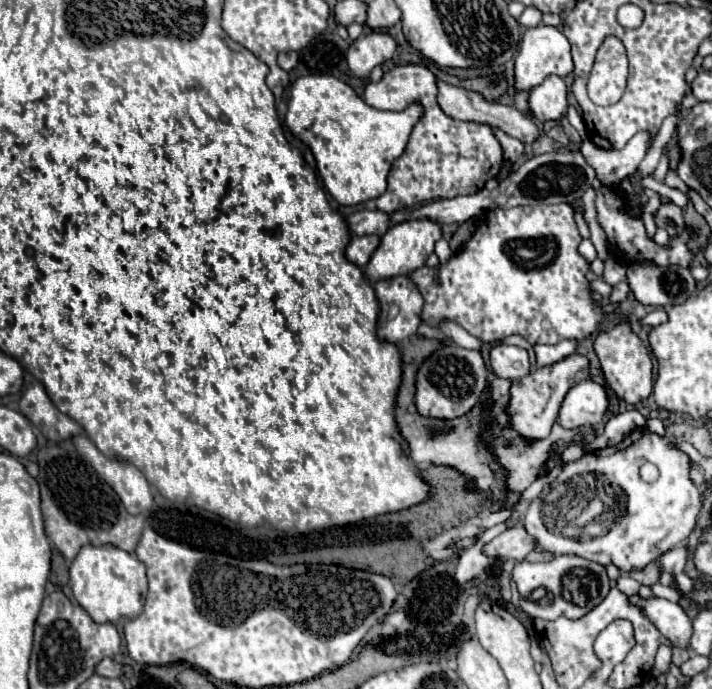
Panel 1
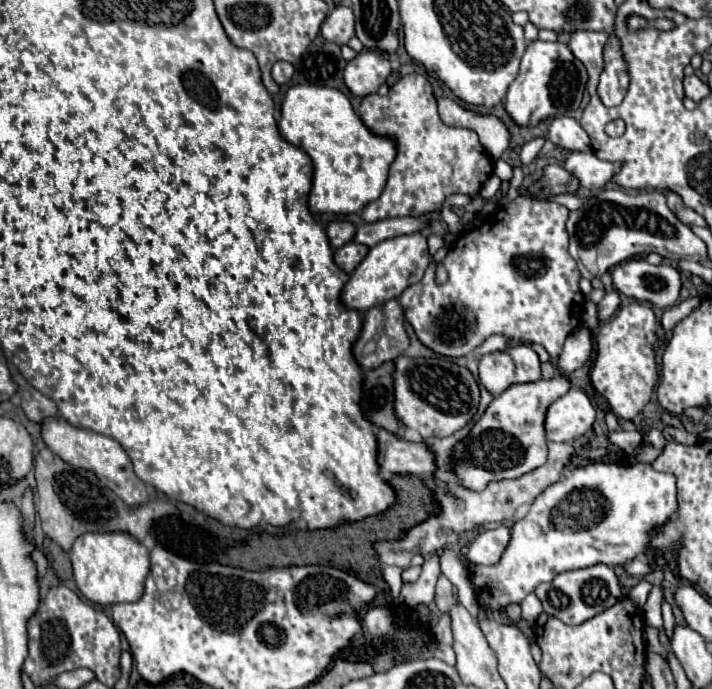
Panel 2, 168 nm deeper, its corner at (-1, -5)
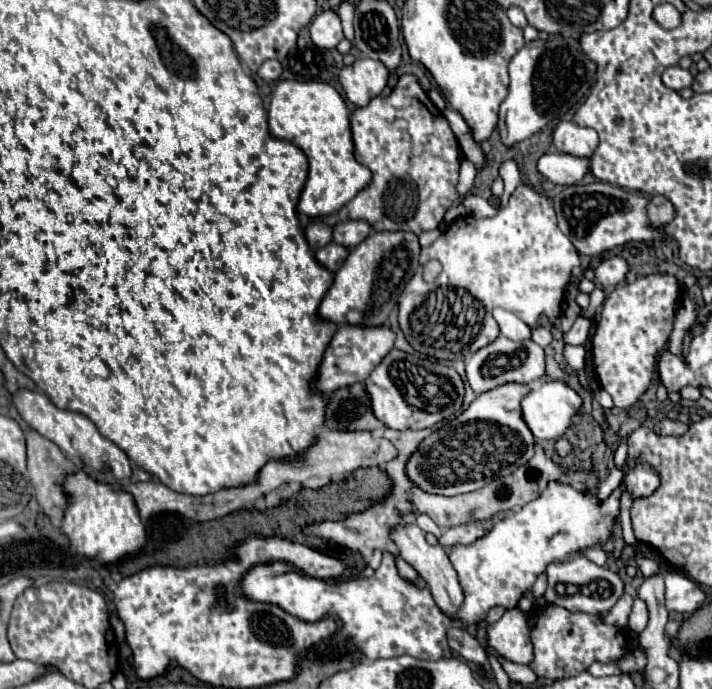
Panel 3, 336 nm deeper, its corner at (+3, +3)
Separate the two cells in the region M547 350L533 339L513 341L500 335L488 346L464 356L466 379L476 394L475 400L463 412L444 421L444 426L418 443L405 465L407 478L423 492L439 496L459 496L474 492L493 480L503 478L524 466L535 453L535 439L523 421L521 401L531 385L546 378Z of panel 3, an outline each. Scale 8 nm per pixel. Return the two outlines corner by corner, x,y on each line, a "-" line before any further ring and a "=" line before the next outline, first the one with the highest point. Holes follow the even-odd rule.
500,335
488,346
476,350
475,353
465,354
463,359
467,382
476,395
507,383
531,386
546,378
547,353
547,350
536,344
533,339
513,341
=
507,383
476,395
466,410
444,421
444,426
418,443
405,465
407,478
423,492
459,496
527,464
535,453
535,439
523,421
521,401
530,389
530,385

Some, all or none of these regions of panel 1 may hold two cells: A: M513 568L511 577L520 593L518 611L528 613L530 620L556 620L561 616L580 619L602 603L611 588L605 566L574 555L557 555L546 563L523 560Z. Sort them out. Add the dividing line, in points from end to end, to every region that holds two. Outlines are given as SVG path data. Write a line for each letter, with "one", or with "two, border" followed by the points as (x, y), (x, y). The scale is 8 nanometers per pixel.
A: one

